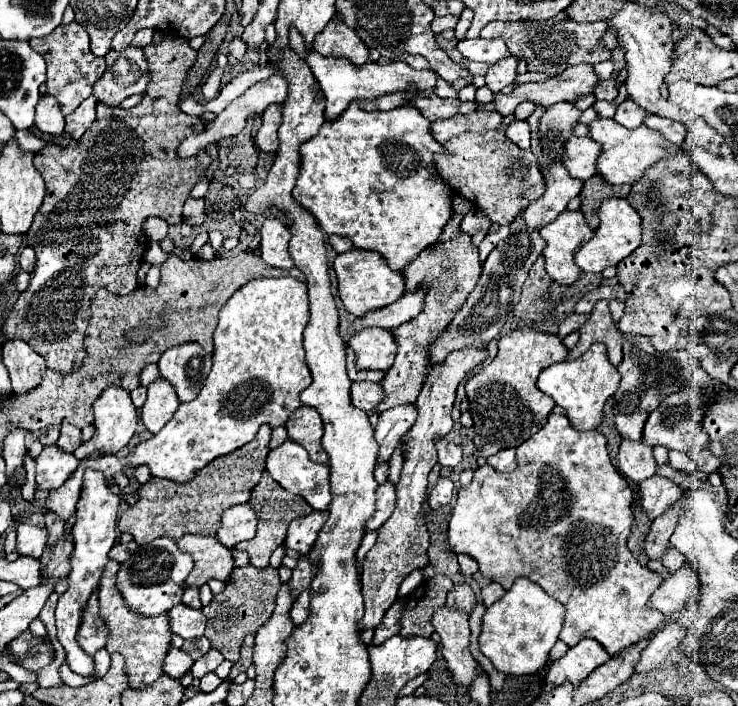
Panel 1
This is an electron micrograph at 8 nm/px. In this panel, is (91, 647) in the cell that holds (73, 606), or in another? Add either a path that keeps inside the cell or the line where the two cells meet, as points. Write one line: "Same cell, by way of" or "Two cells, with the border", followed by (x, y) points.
Two cells, with the border (94, 656), (89, 656), (83, 650), (82, 645), (78, 641), (78, 631), (82, 624), (83, 612), (87, 602), (90, 600), (93, 592), (98, 589)

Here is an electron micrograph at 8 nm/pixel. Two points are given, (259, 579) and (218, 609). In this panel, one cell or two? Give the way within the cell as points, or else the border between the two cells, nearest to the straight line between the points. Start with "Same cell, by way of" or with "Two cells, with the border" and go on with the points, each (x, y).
Same cell, by way of (244, 598)

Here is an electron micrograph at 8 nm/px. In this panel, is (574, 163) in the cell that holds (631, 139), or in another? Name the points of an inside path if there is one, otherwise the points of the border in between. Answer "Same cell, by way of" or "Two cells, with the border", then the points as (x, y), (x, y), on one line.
Two cells, with the border (589, 137), (590, 139), (599, 142), (599, 144), (601, 144), (602, 146), (602, 154), (599, 156), (599, 159), (597, 160), (598, 173)

